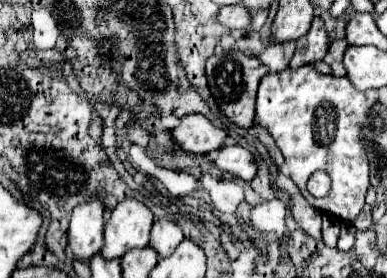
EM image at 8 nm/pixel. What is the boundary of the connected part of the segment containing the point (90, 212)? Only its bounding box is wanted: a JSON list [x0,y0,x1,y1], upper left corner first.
[67,197,103,261]

